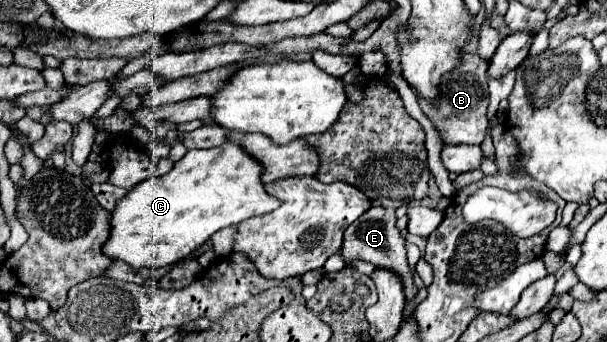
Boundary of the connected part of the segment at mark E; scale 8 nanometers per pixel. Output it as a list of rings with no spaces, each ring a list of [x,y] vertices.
[[[369,208],[359,216],[343,236],[343,250],[341,256],[345,262],[351,262],[351,258],[363,258],[371,260],[373,266],[387,266],[387,270],[395,270],[397,274],[403,274],[403,284],[407,286],[407,300],[413,300],[417,294],[417,288],[413,284],[413,278],[409,274],[407,256],[405,256],[405,238],[395,228],[395,208]]]

